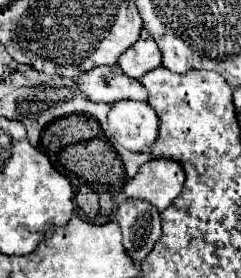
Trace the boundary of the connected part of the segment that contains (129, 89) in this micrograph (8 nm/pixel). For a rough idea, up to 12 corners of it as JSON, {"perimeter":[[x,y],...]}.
{"perimeter":[[118,65],[76,77],[94,103],[146,101],[148,91]]}

